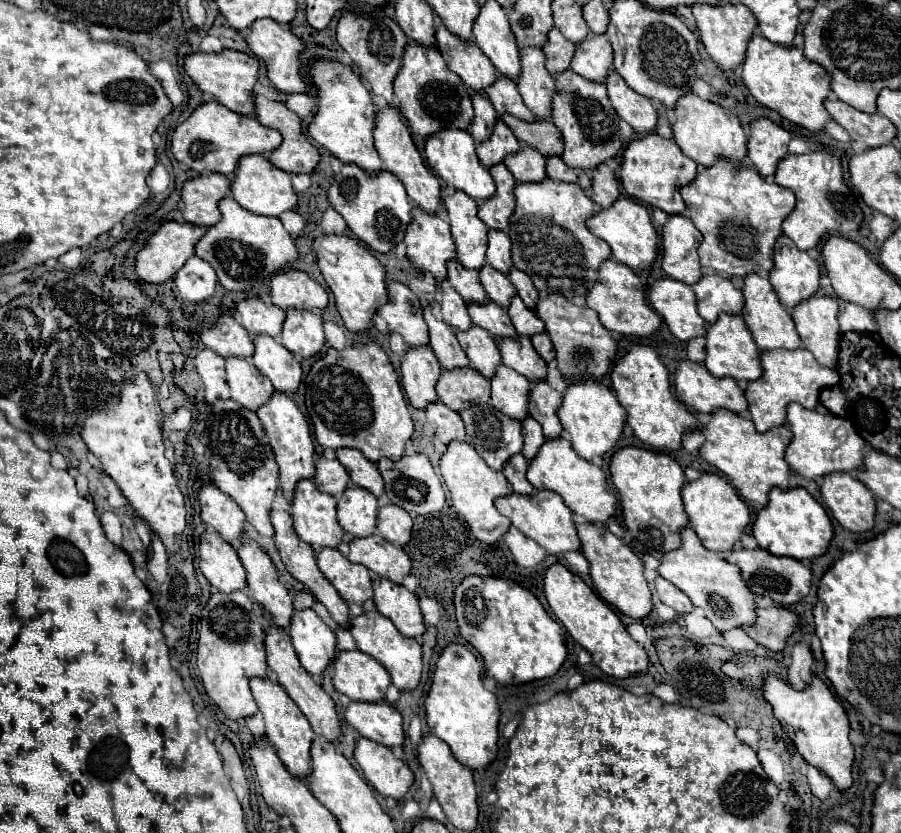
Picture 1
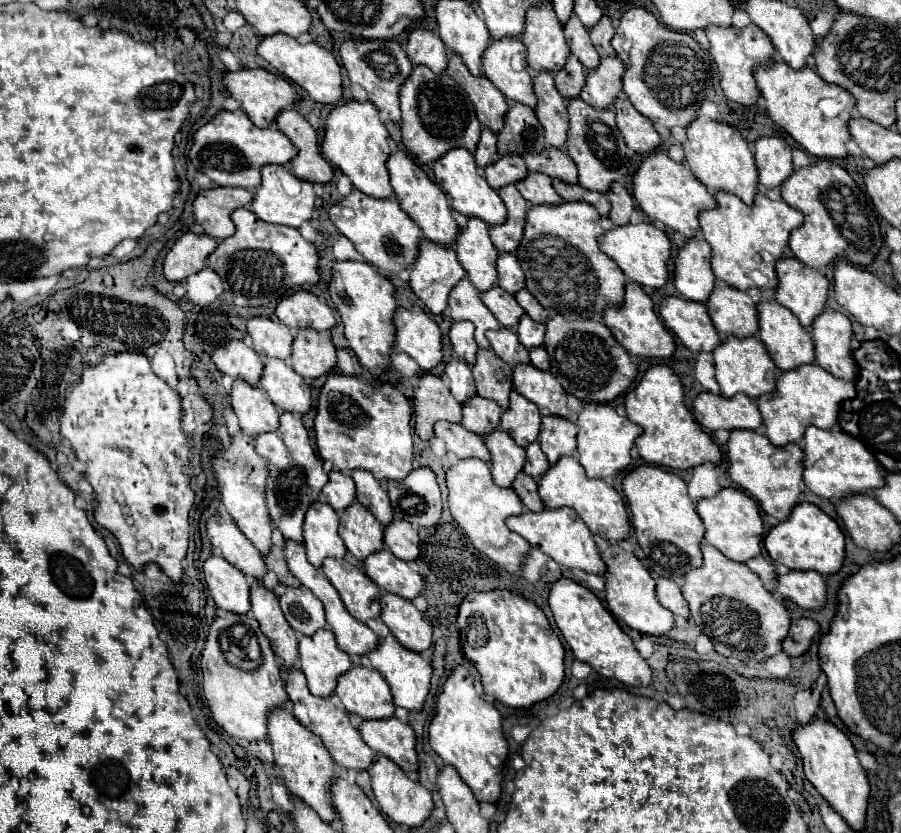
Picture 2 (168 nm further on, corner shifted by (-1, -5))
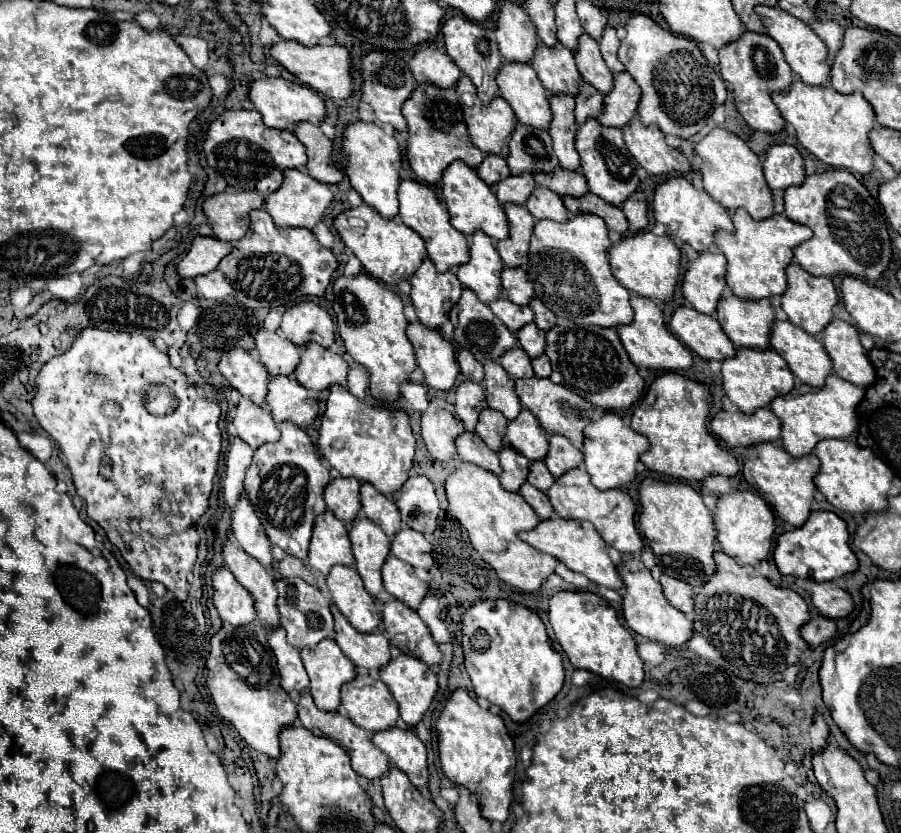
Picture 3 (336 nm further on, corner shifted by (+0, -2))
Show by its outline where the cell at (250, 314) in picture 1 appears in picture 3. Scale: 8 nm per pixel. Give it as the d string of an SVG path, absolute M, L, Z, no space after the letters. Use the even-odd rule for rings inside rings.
M258 329L254 339L256 339L260 361L266 365L270 375L294 373L300 361L300 349L292 341L288 341L278 331L266 331L266 329Z

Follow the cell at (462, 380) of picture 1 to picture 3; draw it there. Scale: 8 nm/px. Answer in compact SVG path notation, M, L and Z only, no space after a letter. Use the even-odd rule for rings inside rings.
M482 409L480 417L478 417L478 423L476 423L476 433L484 439L484 443L490 449L500 451L504 447L502 437L504 437L506 425L508 425L508 419L500 411Z

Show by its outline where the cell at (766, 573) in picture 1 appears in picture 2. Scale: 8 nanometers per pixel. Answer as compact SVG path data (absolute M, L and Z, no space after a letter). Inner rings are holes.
M791 570L779 576L775 594L793 600L797 606L807 610L821 610L827 604L825 580L817 572L797 572Z

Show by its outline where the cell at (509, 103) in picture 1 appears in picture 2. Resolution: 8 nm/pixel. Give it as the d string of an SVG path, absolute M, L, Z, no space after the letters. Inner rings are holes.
M511 104L505 116L505 128L497 136L497 148L501 156L525 156L529 152L543 152L547 148L547 142L535 112L521 104Z

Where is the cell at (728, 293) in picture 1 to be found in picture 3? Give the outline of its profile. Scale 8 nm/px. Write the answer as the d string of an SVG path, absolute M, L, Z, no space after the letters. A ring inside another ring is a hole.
M726 295L716 309L716 321L736 347L768 347L770 323L774 321L774 309L768 299L742 299Z

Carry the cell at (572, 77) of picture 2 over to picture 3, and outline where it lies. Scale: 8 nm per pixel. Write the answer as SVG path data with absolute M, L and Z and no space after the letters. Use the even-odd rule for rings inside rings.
M586 81L580 83L574 99L576 99L576 109L574 109L576 121L584 121L584 117L596 117L602 107L602 93Z

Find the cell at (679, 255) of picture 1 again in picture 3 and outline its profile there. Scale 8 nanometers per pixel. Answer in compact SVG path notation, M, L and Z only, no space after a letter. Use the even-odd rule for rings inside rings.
M718 251L698 253L694 261L688 261L688 269L682 279L682 295L700 313L714 315L716 305L726 289L724 281L726 257Z

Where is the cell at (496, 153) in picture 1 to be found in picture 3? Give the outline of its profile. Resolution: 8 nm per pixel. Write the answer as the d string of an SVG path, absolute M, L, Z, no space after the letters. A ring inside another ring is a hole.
M520 173L520 175L510 175L502 181L498 181L494 191L496 191L496 197L498 197L500 203L524 205L534 187L536 187L536 183L532 181L532 175Z

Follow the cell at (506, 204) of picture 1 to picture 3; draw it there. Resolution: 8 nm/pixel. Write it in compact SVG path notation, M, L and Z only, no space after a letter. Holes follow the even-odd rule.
M506 203L504 211L508 215L510 223L510 235L508 239L502 239L496 243L496 249L504 261L506 267L522 267L528 261L528 243L532 237L532 225L536 219L524 205L518 203Z

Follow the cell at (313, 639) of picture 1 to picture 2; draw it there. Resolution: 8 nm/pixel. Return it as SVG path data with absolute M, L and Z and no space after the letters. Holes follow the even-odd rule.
M319 630L313 636L301 636L299 656L309 690L319 698L329 698L335 692L337 678L351 668L351 658L337 648L335 636L329 630Z

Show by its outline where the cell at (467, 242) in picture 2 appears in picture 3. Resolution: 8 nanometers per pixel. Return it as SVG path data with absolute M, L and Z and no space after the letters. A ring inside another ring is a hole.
M476 231L472 235L470 245L470 261L462 263L456 269L456 275L460 283L468 289L472 289L480 301L492 303L500 297L502 285L500 285L500 273L504 269L504 263L486 233Z

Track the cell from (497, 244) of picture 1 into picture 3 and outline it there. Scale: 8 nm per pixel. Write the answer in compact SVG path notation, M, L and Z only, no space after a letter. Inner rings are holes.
M504 267L502 269L502 287L506 297L516 305L526 305L534 297L532 283L522 267Z

